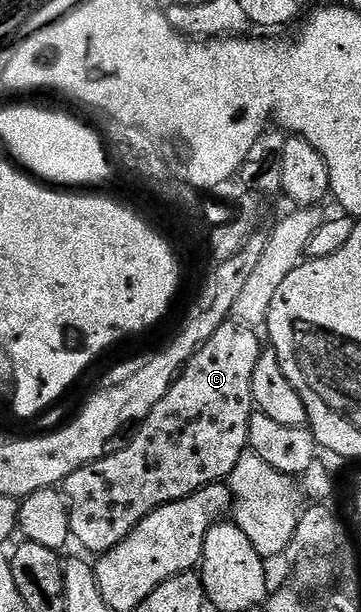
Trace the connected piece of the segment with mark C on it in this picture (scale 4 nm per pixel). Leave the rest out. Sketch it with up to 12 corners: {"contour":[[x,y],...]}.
{"contour":[[226,321],[123,449],[64,482],[93,555],[248,452],[255,326]]}

